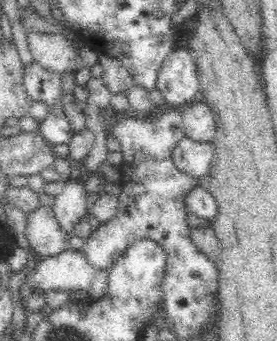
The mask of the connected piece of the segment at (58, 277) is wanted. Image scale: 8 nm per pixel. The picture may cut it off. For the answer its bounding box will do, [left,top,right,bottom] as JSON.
[19,248,108,303]

